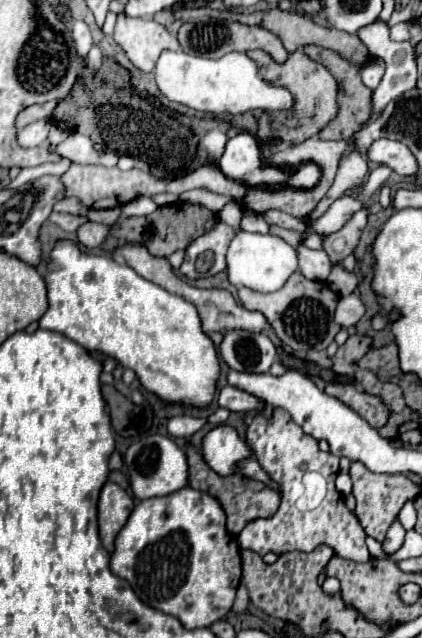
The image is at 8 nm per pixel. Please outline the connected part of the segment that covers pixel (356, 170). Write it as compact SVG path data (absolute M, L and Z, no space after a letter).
M352 152L348 156L344 156L340 160L340 166L338 166L338 174L336 174L336 180L332 184L332 188L328 190L328 194L318 202L316 206L316 212L312 212L312 222L318 220L334 200L338 200L342 196L344 190L348 188L354 188L362 182L364 174L368 170L368 164L366 164L366 158L360 156L358 152Z

